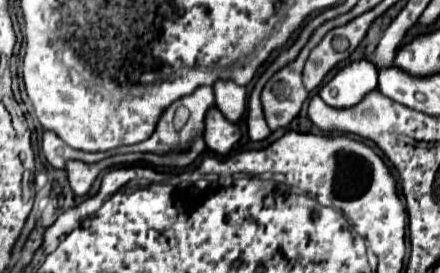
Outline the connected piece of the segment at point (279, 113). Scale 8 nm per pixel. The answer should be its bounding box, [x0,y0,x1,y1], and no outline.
[261,17,345,131]

